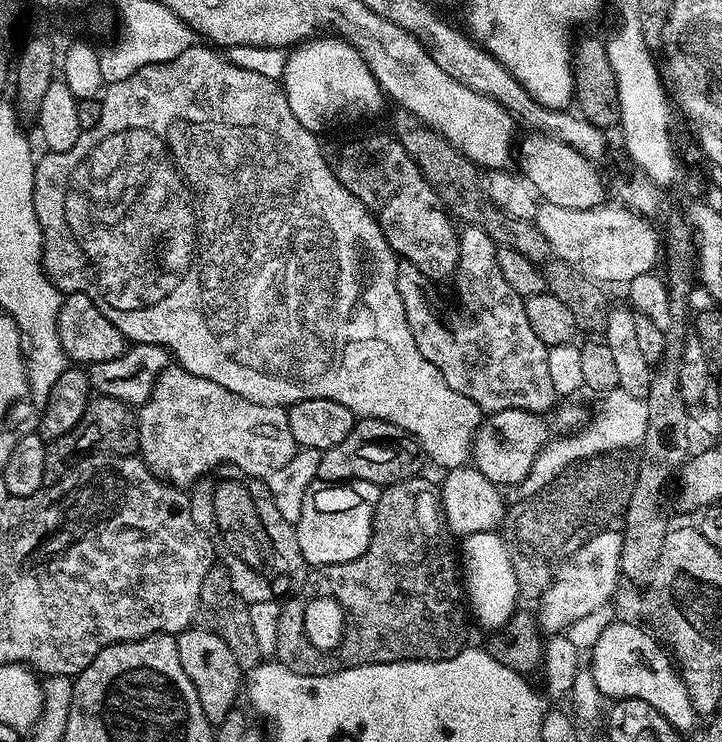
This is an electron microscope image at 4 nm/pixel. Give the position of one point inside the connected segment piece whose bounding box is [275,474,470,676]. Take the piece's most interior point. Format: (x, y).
(406, 591)

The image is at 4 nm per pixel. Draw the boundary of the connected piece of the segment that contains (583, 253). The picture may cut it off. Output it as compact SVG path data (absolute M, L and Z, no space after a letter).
M542 202L534 223L550 243L553 255L560 260L599 284L627 284L638 275L657 267L655 264L658 252L662 250L662 238L661 235L659 238L657 230L645 215L620 204L614 206L603 204L590 210L575 210Z

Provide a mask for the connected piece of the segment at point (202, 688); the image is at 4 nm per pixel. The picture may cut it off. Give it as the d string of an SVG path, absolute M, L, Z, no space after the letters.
M206 626L185 628L176 636L176 645L178 646L178 662L182 662L182 670L186 670L186 678L190 678L190 682L194 682L198 702L202 702L202 714L206 714L209 724L213 726L220 724L222 718L226 718L226 714L230 714L237 707L236 699L240 696L240 680L242 684L241 661L236 653L230 650L230 646L226 646L226 642L222 642L222 638L211 632Z

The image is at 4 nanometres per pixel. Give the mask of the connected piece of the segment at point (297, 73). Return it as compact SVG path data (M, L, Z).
M332 34L309 38L287 53L282 87L288 95L290 110L294 110L294 118L298 118L306 130L317 134L323 133L323 128L334 123L339 116L356 111L376 112L386 104L384 91L368 69L368 63L354 46Z

